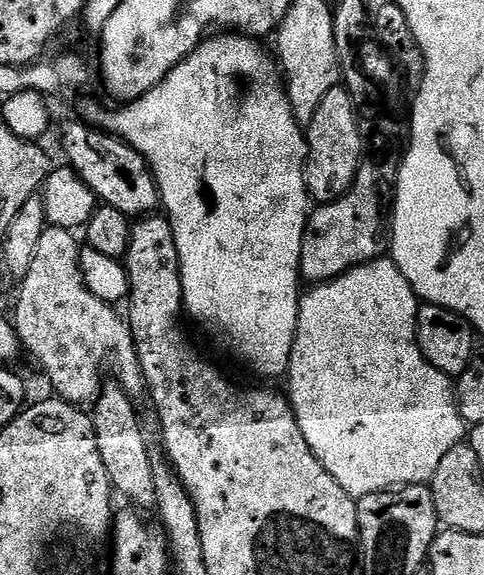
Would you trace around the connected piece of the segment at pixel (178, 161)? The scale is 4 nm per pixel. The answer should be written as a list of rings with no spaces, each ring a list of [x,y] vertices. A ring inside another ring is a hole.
[[[229,33],[233,35],[213,35],[202,39],[193,50],[155,89],[143,93],[138,99],[126,102],[118,111],[104,111],[97,103],[89,103],[82,109],[80,118],[90,125],[96,125],[100,130],[116,137],[123,143],[129,144],[149,163],[153,179],[157,183],[157,191],[161,195],[161,207],[167,216],[175,245],[179,253],[181,266],[181,302],[186,316],[198,319],[209,326],[213,335],[226,339],[233,346],[233,351],[254,371],[265,379],[277,379],[289,370],[289,354],[295,341],[297,332],[297,318],[301,308],[303,294],[303,280],[301,278],[301,250],[305,236],[307,212],[310,210],[311,196],[305,189],[305,160],[309,158],[309,144],[302,124],[297,122],[295,113],[291,109],[288,90],[283,86],[282,76],[279,74],[278,64],[274,56],[269,55],[260,47],[256,38],[245,33]],[[237,78],[246,83],[245,92],[241,95],[241,87]]]

